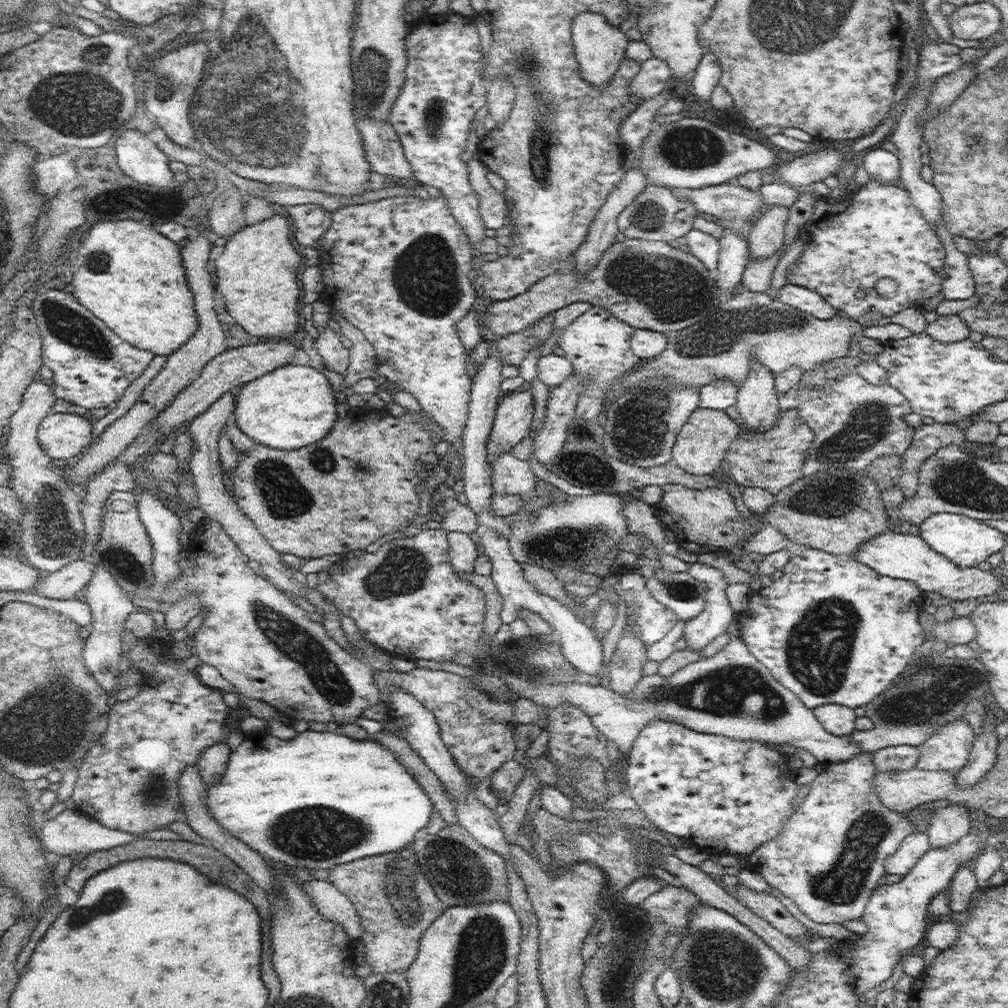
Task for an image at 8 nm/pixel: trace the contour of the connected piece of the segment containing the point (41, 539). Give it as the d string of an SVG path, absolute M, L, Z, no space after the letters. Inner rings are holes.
M40 377L32 381L24 391L19 409L11 416L7 444L2 445L4 459L14 466L9 487L18 494L18 500L26 510L18 525L21 529L19 554L27 564L44 573L60 570L62 566L80 560L86 536L80 509L82 494L74 492L61 473L54 472L53 458L42 450L37 439L40 421L50 414L55 400L54 390L40 381Z

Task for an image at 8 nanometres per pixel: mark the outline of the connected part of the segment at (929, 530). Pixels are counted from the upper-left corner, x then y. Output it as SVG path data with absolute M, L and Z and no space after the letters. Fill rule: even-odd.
M954 513L931 514L922 525L919 535L936 553L942 554L957 566L973 568L986 566L986 559L1005 548L1006 536L988 524L969 516Z

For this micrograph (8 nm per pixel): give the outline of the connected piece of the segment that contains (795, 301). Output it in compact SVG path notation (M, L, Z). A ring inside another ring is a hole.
M788 283L779 288L778 293L782 304L813 314L816 318L828 319L839 314L818 292L808 288Z

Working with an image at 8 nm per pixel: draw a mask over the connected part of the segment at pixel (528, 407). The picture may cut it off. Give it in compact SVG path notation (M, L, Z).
M531 390L511 392L496 409L492 431L488 435L488 462L500 452L510 452L524 436L529 437L534 420L534 396Z

